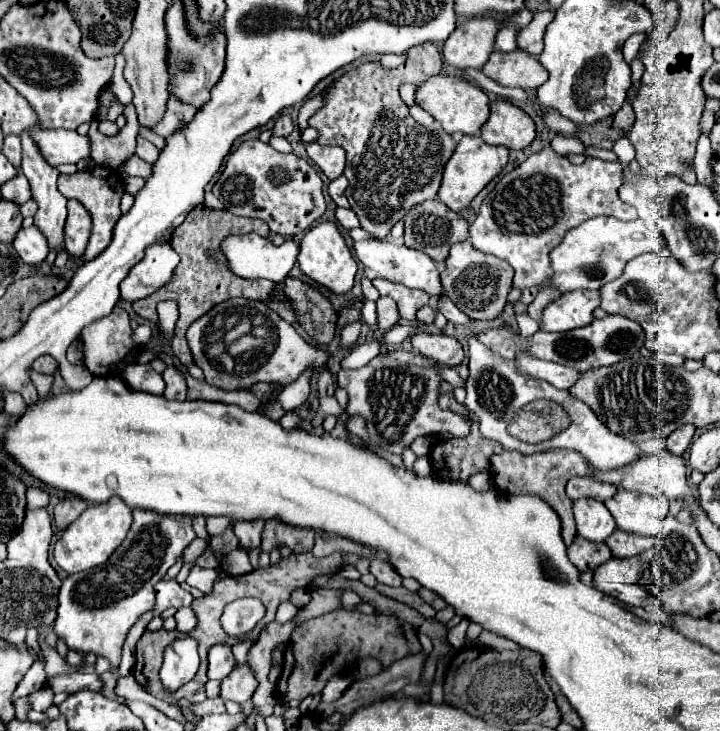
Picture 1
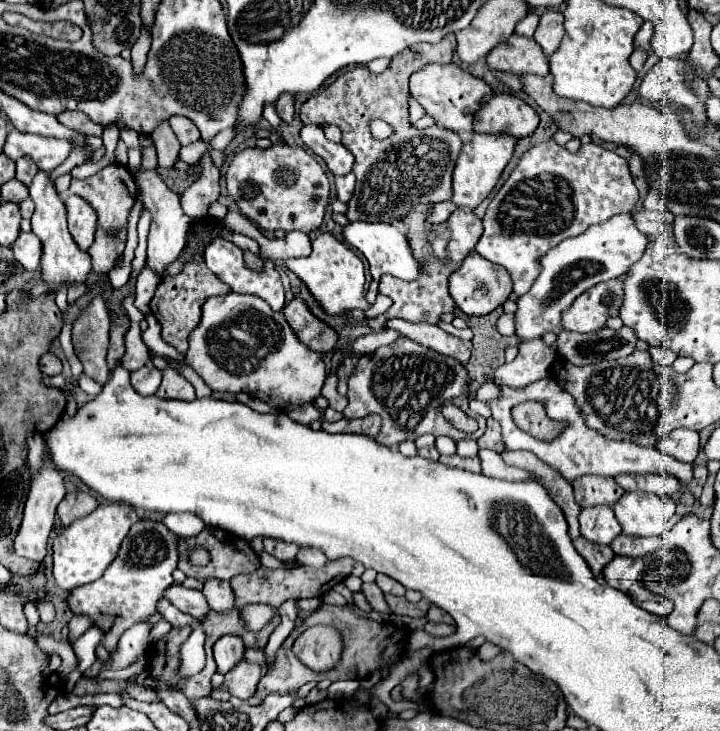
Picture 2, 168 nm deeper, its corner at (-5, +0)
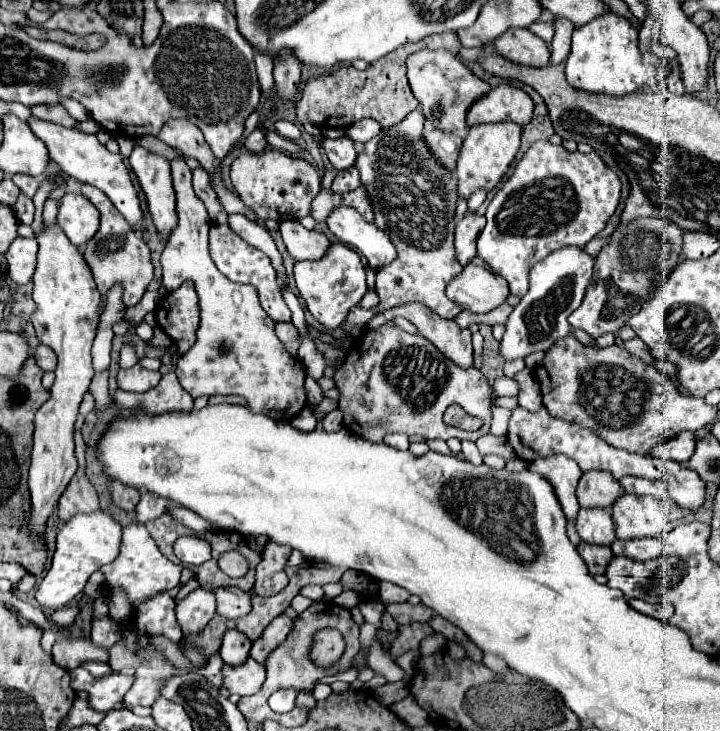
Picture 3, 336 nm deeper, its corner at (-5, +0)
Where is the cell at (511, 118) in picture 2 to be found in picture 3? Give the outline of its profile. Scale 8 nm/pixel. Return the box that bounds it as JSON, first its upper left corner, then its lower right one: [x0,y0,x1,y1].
[467,84,533,126]

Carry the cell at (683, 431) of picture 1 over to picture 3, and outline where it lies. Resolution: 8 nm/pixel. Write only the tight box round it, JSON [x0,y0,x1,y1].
[649,432,695,464]

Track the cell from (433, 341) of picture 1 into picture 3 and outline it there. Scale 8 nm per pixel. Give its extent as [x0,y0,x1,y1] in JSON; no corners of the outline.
[369,302,473,368]

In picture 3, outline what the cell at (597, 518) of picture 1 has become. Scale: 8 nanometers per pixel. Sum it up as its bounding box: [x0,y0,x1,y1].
[575,508,615,546]

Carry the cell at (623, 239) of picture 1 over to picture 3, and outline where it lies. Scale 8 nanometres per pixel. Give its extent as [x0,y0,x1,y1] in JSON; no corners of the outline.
[499,246,595,360]

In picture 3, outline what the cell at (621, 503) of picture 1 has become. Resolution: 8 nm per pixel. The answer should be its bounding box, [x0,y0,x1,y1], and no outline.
[613,494,669,540]

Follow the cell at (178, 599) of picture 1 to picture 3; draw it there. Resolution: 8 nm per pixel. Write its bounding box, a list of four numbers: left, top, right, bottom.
[177,588,215,634]

